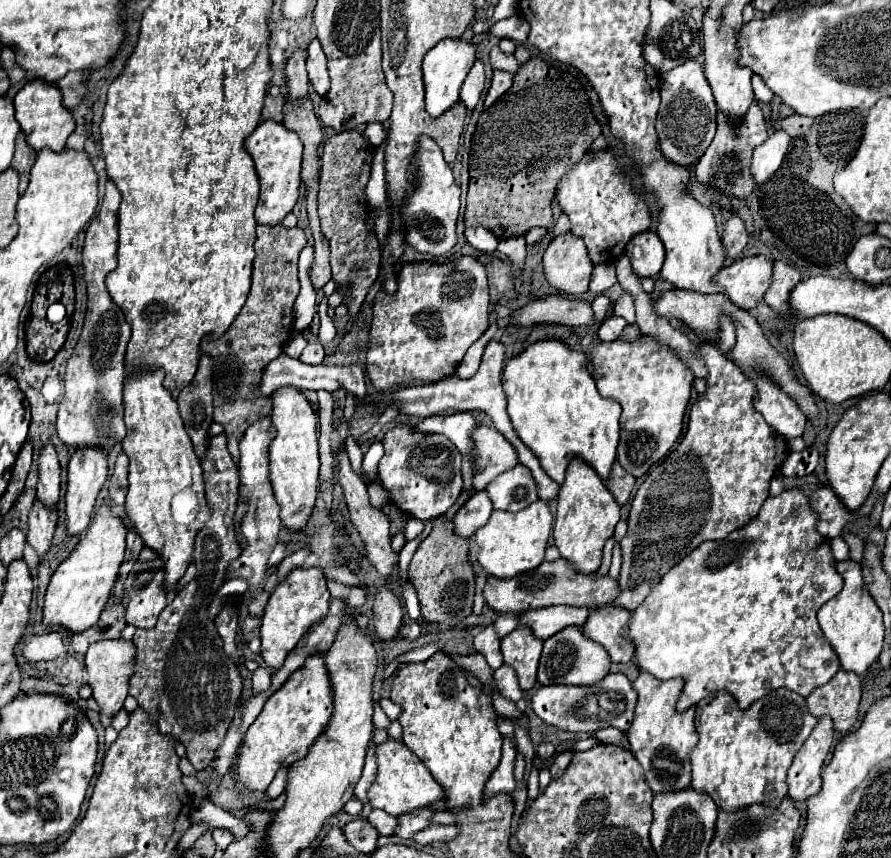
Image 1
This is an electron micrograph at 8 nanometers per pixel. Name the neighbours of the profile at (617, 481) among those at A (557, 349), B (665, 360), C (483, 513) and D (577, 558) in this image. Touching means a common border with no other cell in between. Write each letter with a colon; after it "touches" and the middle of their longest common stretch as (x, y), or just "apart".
A: touches (611, 472)
B: touches (626, 469)
C: apart
D: touches (611, 494)

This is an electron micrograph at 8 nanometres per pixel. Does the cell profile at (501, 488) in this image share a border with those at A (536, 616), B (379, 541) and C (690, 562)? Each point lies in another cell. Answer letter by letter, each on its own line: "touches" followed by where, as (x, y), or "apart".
A: apart
B: apart
C: apart

